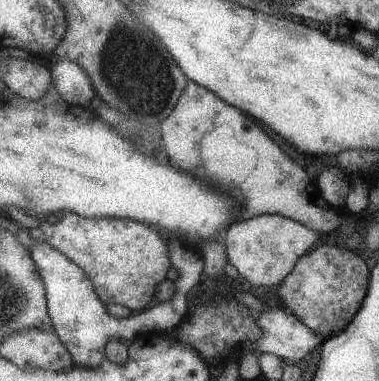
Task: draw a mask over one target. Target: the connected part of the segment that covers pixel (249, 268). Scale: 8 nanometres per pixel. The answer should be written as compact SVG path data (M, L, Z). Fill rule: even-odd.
M264 214L231 223L225 228L221 241L227 262L236 268L239 276L252 286L274 286L293 270L298 258L325 240L318 232L293 219Z

